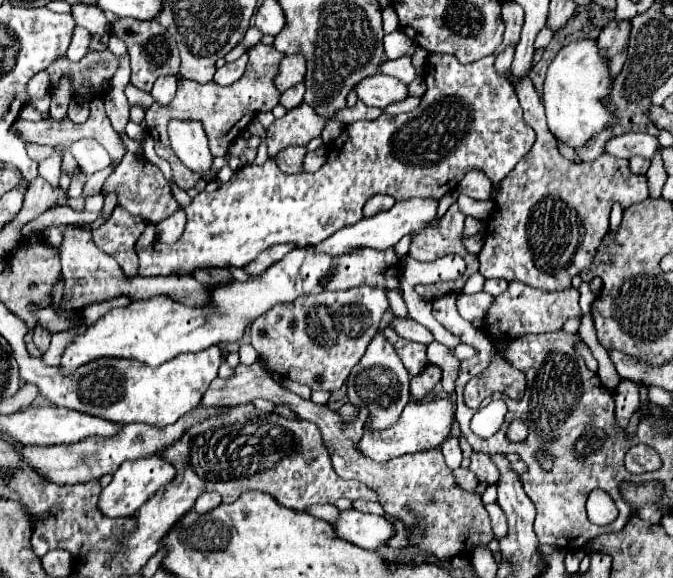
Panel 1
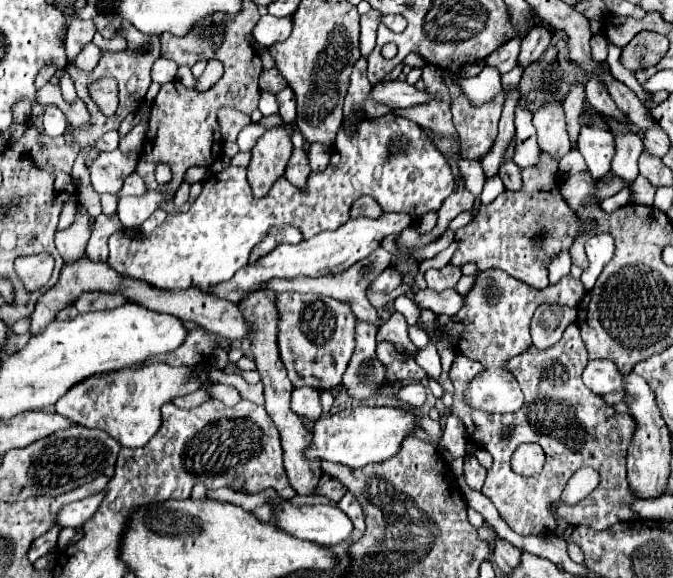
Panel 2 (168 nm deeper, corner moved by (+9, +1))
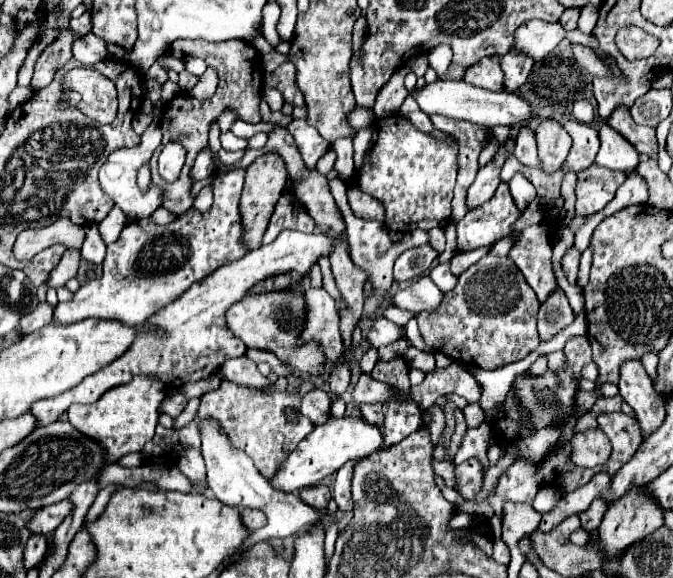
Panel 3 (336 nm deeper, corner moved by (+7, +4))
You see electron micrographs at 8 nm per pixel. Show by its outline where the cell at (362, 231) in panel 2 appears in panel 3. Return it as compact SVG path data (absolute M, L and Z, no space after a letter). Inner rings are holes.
M283 230L281 236L269 244L261 246L257 250L251 250L245 254L245 258L231 262L229 266L221 266L221 270L213 272L209 278L203 278L201 282L195 282L177 302L171 302L153 318L149 318L149 324L161 326L163 330L169 330L169 338L157 338L149 334L139 334L137 342L121 356L117 362L111 362L105 366L105 370L99 370L97 374L91 374L75 386L73 390L67 390L65 394L59 394L57 398L45 398L41 402L35 402L31 406L31 412L37 416L39 426L45 426L53 420L57 420L71 404L81 402L81 404L91 404L95 402L101 394L105 394L109 388L119 386L129 382L137 374L155 374L159 376L165 386L183 386L185 382L197 382L203 378L209 378L215 374L221 364L229 358L243 356L245 344L237 340L231 330L225 326L225 310L245 298L245 294L261 280L281 276L281 274L305 274L313 266L317 266L319 258L331 256L333 246L339 242L339 238L333 238L323 232L313 232L313 234L303 234L303 232L293 232L293 230Z

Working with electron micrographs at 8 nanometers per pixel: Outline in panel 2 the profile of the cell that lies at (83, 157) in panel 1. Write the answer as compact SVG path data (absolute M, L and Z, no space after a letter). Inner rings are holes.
M115 149L111 153L101 153L97 161L93 161L91 169L91 183L97 193L111 193L117 195L123 187L125 177L135 173L139 163L139 151L123 153Z

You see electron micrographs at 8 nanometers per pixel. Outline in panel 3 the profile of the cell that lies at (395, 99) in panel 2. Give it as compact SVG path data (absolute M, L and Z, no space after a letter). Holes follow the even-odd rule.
M435 80L433 84L425 84L421 90L413 88L409 94L415 98L419 108L429 116L441 114L441 116L449 116L457 120L469 120L475 124L483 124L487 128L495 124L513 126L513 124L525 122L531 116L529 104L523 98L519 98L515 92L489 92L483 88L475 88L463 80Z

